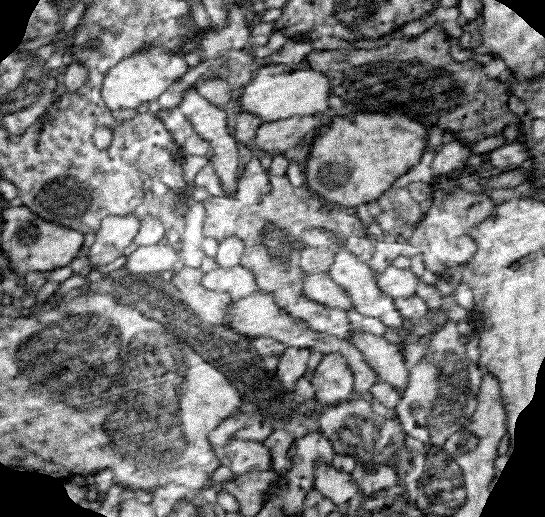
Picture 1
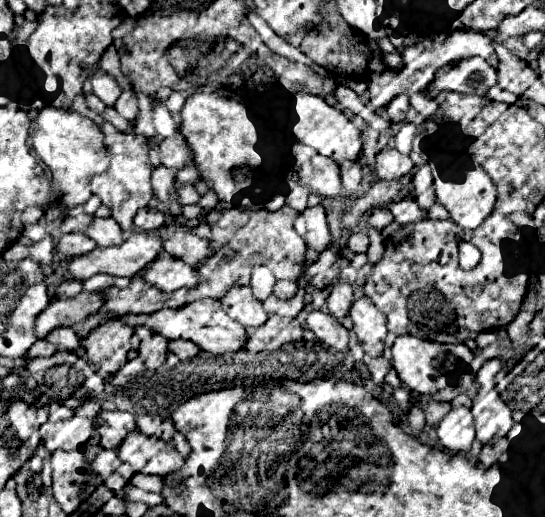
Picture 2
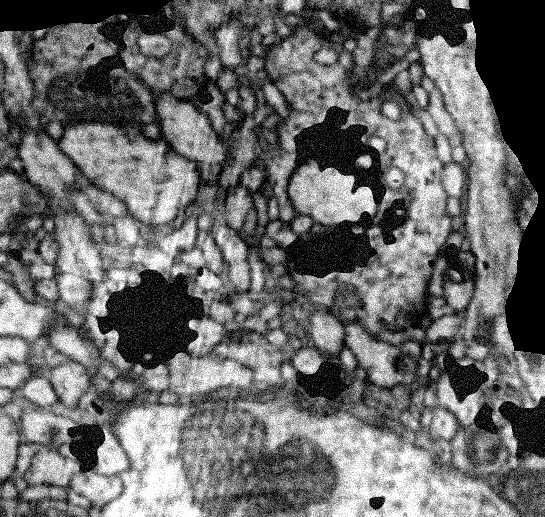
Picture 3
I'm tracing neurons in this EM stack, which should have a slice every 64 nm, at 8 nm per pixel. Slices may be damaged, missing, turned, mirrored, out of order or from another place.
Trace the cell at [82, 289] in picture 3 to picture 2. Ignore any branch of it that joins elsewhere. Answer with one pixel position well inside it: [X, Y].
[105, 231]

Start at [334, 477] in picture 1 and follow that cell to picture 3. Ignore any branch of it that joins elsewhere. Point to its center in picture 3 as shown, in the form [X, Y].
[48, 467]

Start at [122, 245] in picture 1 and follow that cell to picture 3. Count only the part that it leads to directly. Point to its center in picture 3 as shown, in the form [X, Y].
[326, 332]

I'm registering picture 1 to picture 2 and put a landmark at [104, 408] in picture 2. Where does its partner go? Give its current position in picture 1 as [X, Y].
[309, 435]

